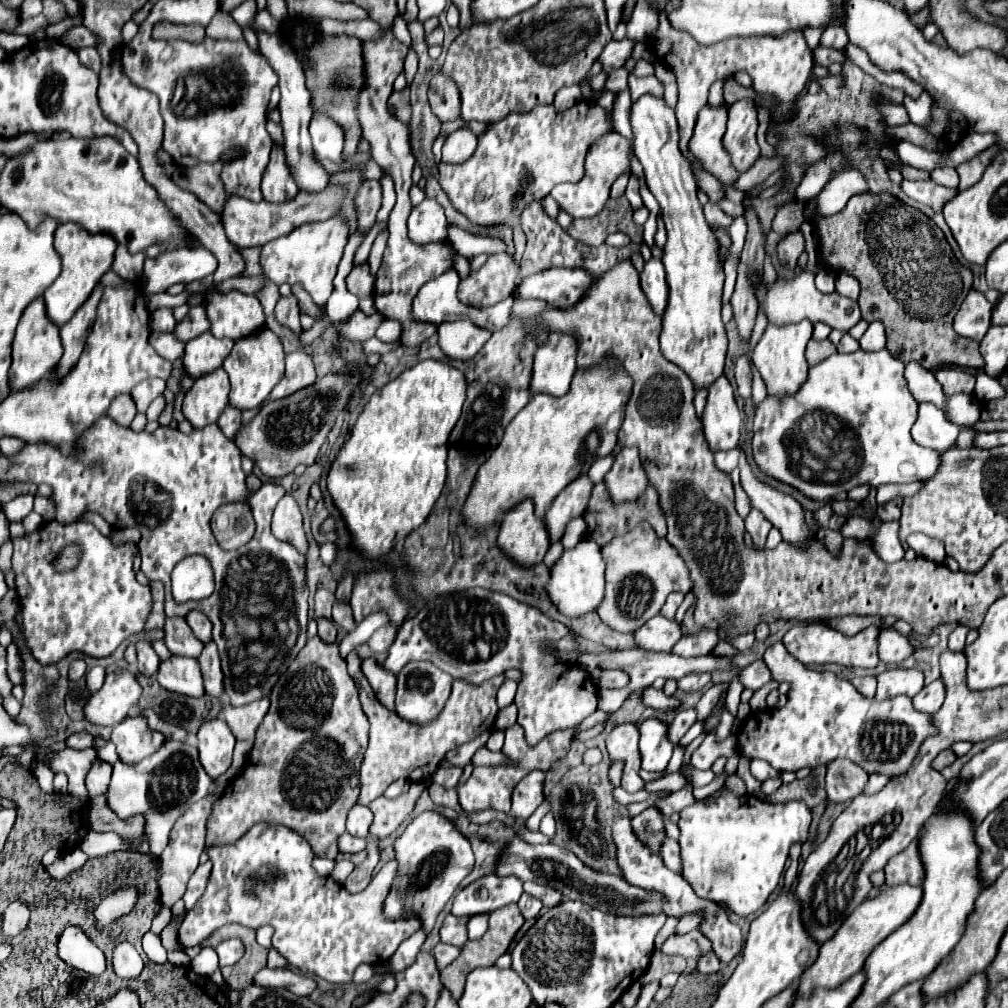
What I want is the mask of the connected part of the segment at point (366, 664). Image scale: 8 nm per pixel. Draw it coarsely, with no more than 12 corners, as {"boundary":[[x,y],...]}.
{"boundary":[[376,660],[362,662],[376,698],[394,712],[396,678]]}

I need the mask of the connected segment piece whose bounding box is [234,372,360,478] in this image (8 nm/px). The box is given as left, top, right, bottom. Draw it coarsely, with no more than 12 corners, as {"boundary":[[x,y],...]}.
{"boundary":[[360,376],[266,402],[234,436],[268,478],[314,464]]}

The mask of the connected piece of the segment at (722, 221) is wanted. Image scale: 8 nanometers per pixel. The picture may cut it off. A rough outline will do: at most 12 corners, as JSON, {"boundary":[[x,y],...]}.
{"boundary":[[708,202],[704,216],[708,224],[730,228],[732,216],[720,210],[718,204]]}

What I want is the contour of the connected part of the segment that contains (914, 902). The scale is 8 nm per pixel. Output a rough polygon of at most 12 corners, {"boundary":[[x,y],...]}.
{"boundary":[[900,884],[862,902],[798,994],[836,988],[918,910],[922,886]]}

